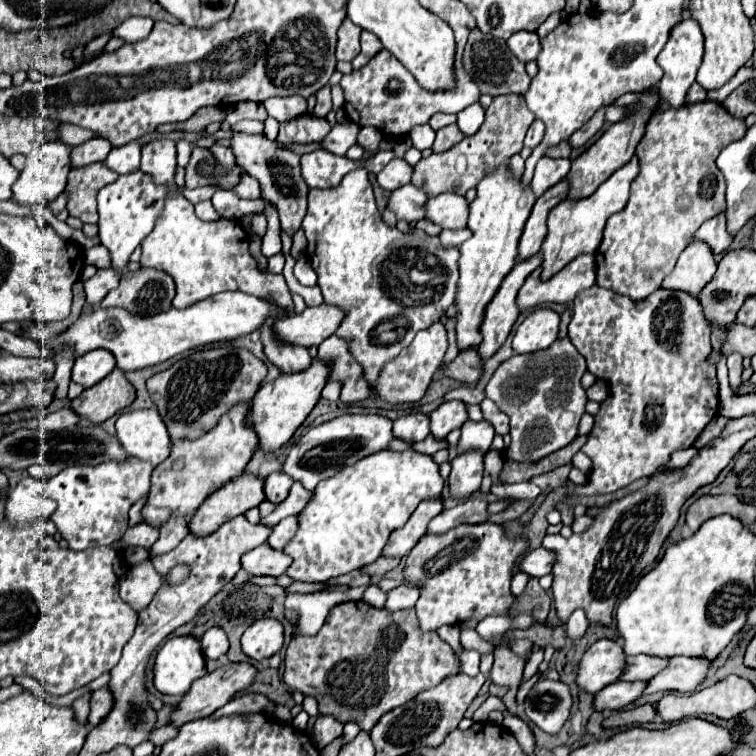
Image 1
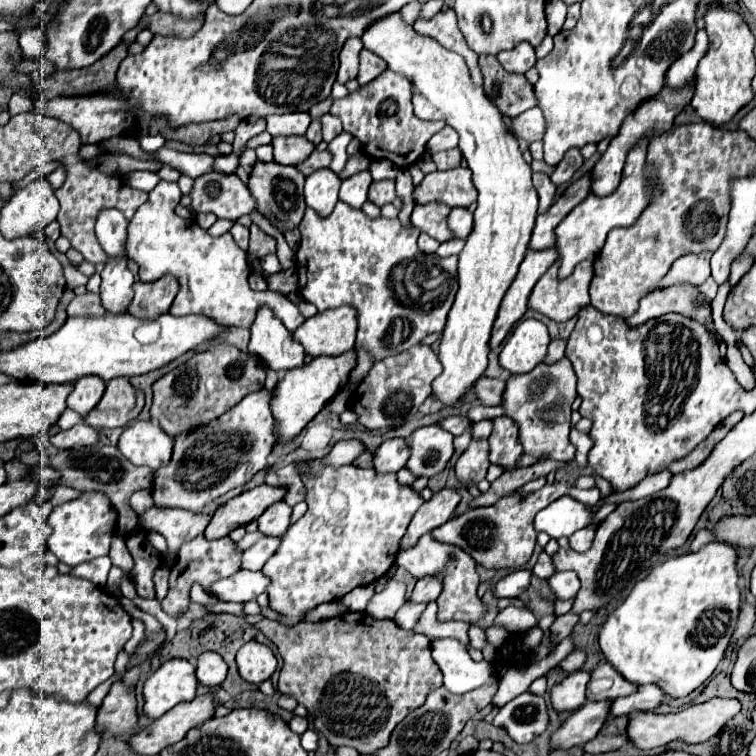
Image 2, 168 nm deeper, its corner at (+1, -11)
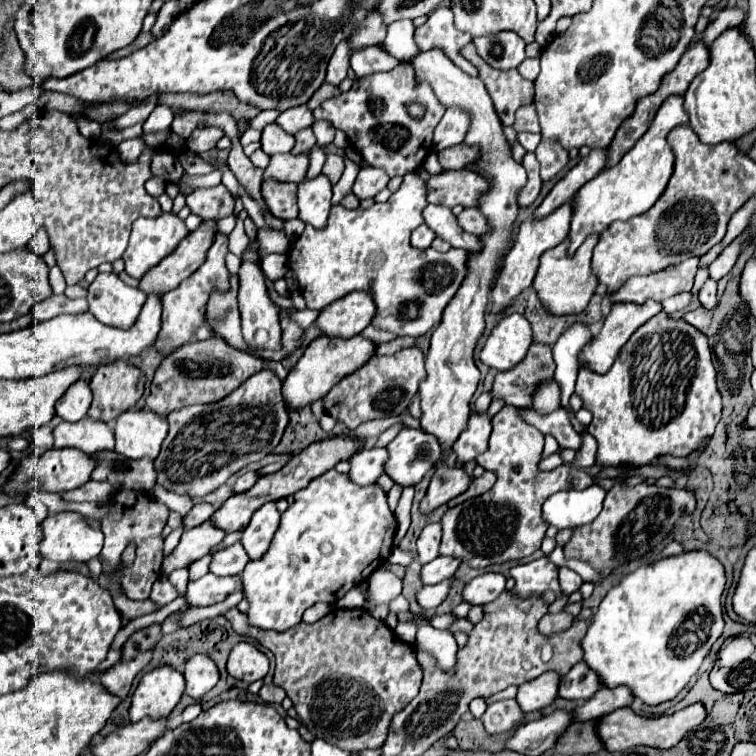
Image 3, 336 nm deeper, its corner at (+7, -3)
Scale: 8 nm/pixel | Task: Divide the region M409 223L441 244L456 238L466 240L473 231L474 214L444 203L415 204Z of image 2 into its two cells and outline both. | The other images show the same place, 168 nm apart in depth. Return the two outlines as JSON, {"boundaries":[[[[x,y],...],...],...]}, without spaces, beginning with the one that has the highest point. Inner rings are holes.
{"boundaries":[[[[427,203],[427,205],[415,204],[410,217],[410,224],[419,232],[427,233],[438,243],[456,239],[448,227],[448,217],[452,207],[444,203]]],[[[462,207],[452,208],[448,217],[448,227],[456,238],[466,240],[474,227],[474,214]]]]}

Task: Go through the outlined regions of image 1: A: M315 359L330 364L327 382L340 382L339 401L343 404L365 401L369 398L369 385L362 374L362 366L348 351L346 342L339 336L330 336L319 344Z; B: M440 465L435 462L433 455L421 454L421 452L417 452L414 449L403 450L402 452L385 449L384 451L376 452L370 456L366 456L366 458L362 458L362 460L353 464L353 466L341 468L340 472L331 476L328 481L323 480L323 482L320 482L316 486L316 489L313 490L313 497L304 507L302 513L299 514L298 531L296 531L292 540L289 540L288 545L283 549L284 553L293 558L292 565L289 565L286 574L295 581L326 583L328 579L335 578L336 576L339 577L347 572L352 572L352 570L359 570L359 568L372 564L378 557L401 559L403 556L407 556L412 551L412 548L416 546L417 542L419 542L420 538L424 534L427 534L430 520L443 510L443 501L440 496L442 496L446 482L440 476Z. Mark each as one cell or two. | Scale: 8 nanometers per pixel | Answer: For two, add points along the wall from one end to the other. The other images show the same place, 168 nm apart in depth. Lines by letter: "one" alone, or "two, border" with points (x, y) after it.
A: one
B: two, border (439, 497), (425, 499), (413, 510), (406, 521), (387, 537), (381, 550), (381, 556)

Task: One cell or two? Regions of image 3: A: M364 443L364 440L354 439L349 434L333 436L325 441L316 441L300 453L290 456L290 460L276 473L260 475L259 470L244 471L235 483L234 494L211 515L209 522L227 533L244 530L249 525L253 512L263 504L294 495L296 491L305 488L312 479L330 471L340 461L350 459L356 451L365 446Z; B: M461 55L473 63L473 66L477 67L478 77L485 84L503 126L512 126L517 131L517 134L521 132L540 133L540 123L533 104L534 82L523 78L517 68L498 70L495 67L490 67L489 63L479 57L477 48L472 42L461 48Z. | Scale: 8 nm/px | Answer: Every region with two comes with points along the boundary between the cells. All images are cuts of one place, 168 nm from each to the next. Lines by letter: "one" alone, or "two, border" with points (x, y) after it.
A: two, border (262, 476), (247, 490), (234, 493)
B: two, border (532, 104), (524, 104), (515, 112), (512, 126)

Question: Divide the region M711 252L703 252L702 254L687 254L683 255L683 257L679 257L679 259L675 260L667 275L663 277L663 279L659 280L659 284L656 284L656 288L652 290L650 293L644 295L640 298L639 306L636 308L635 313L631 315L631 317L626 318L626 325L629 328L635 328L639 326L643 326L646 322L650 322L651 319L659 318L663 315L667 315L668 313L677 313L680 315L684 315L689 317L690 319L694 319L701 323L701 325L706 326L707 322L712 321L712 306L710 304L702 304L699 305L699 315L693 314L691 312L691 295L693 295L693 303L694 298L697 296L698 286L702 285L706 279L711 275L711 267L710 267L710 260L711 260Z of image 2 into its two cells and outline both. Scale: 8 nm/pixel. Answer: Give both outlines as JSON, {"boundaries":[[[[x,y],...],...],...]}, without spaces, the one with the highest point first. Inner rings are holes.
{"boundaries":[[[[711,252],[702,254],[687,254],[675,260],[667,275],[656,284],[656,290],[662,290],[673,286],[702,285],[711,275]]],[[[686,285],[673,286],[662,290],[654,289],[640,298],[639,306],[636,308],[635,313],[633,313],[631,317],[626,318],[626,325],[629,326],[629,328],[635,328],[643,326],[646,322],[650,322],[651,319],[659,318],[668,313],[677,313],[689,317],[690,319],[694,319],[695,321],[698,321],[698,323],[701,323],[701,325],[706,326],[707,322],[712,321],[712,306],[710,304],[699,305],[699,308],[701,308],[699,309],[699,315],[693,314],[691,312],[691,295],[693,295],[692,300],[694,303],[694,298],[697,296],[697,292],[698,287]]]]}

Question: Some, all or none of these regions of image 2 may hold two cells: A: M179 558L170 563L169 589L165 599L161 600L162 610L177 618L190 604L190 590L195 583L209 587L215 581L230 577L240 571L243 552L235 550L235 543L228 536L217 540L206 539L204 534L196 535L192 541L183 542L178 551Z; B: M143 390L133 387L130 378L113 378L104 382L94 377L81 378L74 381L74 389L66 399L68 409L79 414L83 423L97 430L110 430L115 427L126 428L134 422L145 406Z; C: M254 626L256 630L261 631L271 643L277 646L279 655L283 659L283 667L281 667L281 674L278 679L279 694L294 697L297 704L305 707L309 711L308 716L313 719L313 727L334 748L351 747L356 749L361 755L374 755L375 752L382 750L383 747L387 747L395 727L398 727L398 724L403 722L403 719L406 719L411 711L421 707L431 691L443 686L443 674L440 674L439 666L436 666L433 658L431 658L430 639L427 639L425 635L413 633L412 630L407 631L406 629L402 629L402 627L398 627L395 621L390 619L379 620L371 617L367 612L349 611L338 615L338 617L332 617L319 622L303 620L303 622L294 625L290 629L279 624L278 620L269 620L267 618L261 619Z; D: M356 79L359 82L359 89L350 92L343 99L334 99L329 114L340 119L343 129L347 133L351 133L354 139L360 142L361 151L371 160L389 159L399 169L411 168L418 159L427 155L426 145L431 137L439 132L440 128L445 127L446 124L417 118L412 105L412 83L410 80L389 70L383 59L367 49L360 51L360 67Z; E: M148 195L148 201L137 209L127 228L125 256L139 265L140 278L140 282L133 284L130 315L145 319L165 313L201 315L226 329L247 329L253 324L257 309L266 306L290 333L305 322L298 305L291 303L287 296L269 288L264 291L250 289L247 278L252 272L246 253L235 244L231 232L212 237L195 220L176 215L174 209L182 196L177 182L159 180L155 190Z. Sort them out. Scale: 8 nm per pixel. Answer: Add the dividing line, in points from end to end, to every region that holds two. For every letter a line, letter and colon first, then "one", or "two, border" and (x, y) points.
A: one
B: two, border (106, 382), (102, 395), (93, 408), (82, 418)
C: one
D: two, border (387, 69), (368, 83), (359, 86)
E: two, border (140, 282), (154, 280), (165, 273), (176, 279), (179, 287), (168, 308), (169, 312)

